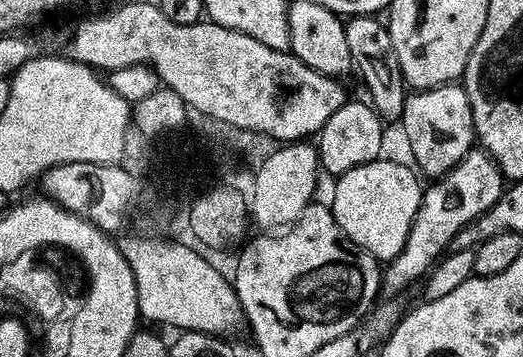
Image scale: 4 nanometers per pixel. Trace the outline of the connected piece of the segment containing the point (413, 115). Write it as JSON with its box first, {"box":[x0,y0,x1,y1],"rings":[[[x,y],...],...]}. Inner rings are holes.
{"box":[399,84,475,176],"rings":[[[461,84],[436,86],[430,90],[410,93],[405,99],[399,126],[405,129],[409,150],[417,161],[416,169],[422,175],[423,173],[433,174],[429,176],[446,174],[456,162],[463,160],[467,151],[474,149],[475,146],[471,104],[465,87]]]}

